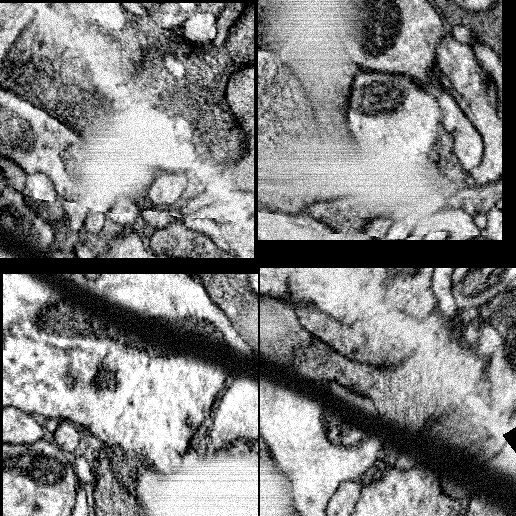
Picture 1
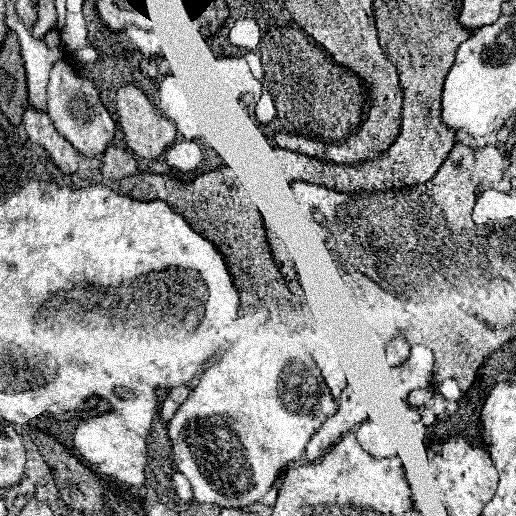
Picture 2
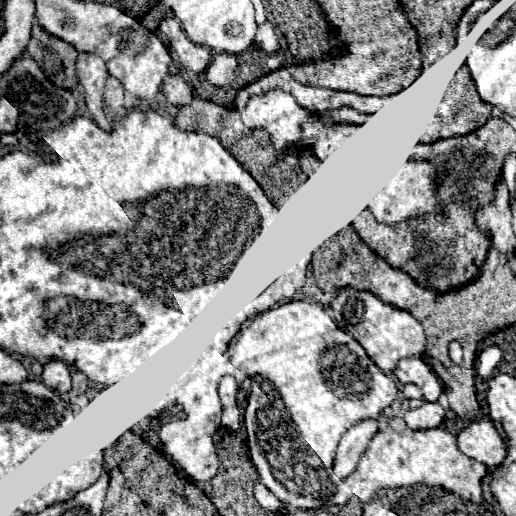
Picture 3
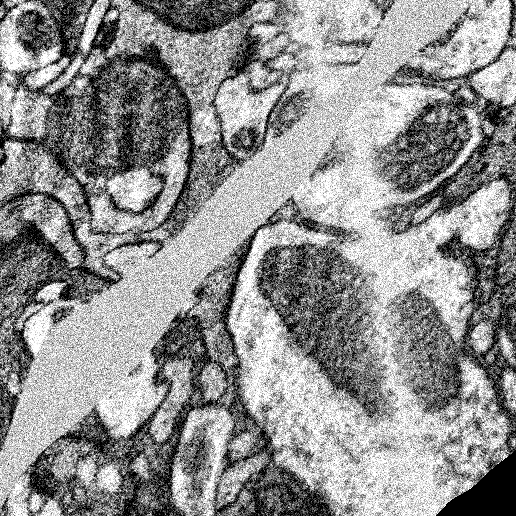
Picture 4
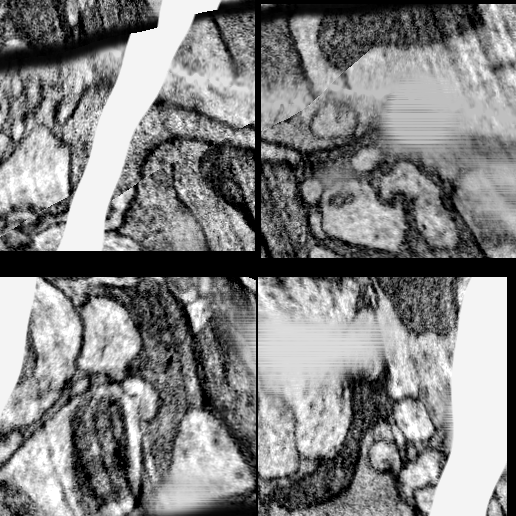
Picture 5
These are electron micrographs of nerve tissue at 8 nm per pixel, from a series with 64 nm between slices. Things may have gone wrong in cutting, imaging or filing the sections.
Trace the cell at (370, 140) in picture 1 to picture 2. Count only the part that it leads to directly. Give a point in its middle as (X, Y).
(498, 71)

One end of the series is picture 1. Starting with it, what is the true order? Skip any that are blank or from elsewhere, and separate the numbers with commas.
1, 3, 4, 5, 2

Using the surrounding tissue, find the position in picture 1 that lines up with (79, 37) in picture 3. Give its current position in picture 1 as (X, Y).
(23, 144)

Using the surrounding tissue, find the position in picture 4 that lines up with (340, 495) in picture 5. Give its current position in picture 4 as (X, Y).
(190, 27)

